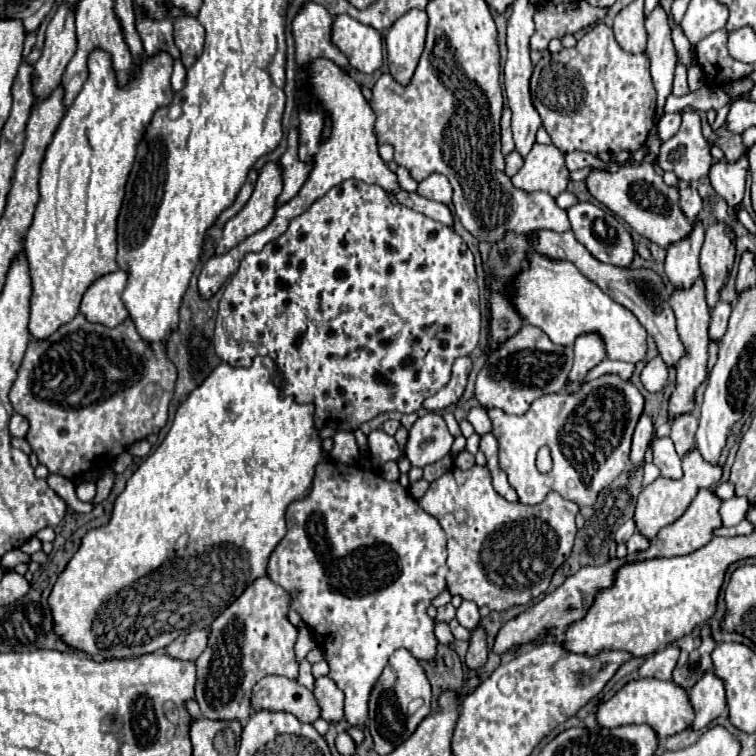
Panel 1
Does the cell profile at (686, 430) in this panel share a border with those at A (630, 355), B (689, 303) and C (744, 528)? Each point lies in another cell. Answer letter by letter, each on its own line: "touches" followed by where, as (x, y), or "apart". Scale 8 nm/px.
A: apart
B: touches (683, 413)
C: apart

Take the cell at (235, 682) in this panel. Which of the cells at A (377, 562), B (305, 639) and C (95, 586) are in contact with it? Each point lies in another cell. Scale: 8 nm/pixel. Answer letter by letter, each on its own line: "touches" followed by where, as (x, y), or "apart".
A: touches (281, 587)
B: touches (295, 644)
C: touches (234, 599)

